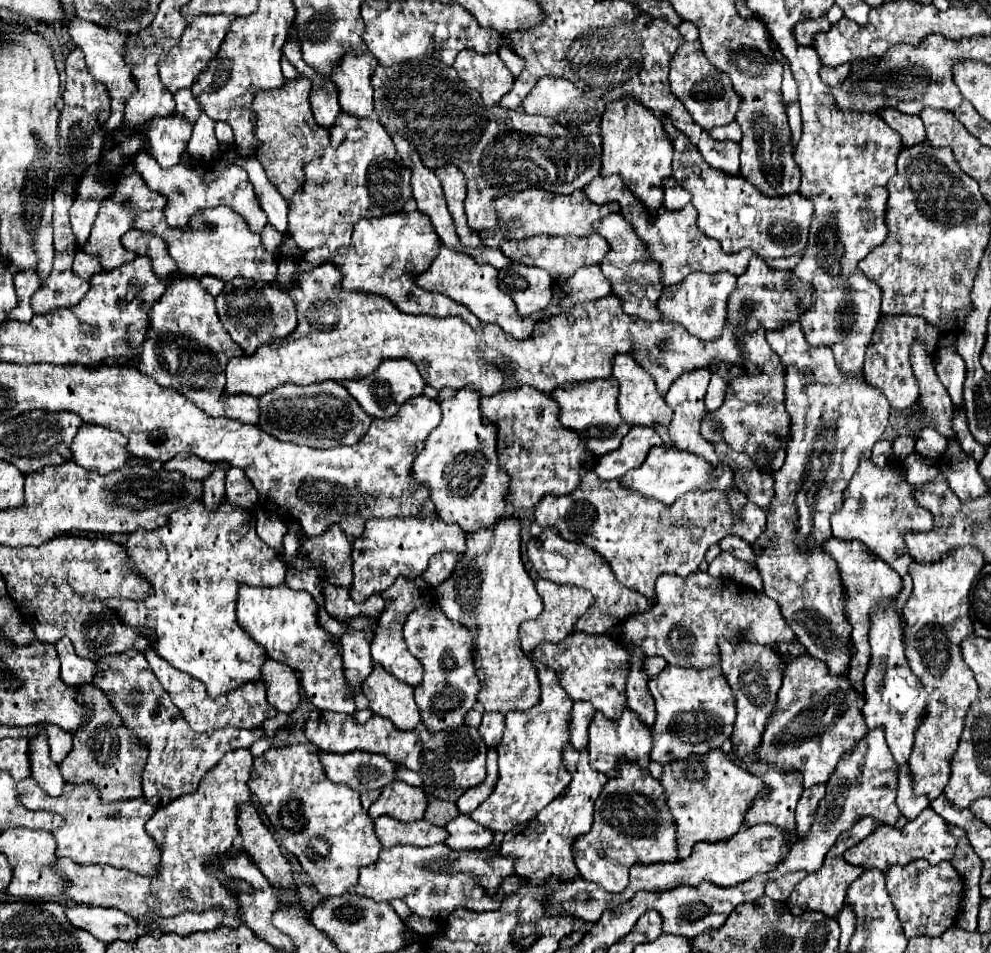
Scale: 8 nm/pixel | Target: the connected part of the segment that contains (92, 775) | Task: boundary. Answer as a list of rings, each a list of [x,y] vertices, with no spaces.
[[[92,685],[80,687],[78,699],[82,703],[88,703],[92,707],[92,719],[88,725],[80,727],[74,735],[74,747],[60,763],[60,773],[66,779],[66,783],[80,785],[80,783],[94,783],[100,791],[102,803],[112,801],[124,801],[124,799],[136,799],[142,795],[140,791],[140,775],[144,771],[144,763],[148,759],[148,751],[144,751],[132,735],[128,737],[128,729],[122,727],[120,715],[108,707],[108,699],[104,699],[104,693],[96,691]]]

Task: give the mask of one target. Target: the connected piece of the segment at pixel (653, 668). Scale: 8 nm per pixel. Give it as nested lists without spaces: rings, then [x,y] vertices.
[[[648,657],[648,659],[644,659],[644,667],[642,667],[642,671],[648,675],[648,679],[650,677],[656,677],[656,675],[660,675],[660,671],[664,671],[666,669],[666,659],[660,659],[660,657]]]

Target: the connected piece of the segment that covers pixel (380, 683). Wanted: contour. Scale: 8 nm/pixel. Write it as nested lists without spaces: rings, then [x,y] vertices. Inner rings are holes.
[[[382,667],[372,669],[362,687],[370,709],[376,715],[390,719],[398,729],[414,729],[420,723],[418,707],[414,703],[414,689],[404,687],[398,679],[392,679]]]

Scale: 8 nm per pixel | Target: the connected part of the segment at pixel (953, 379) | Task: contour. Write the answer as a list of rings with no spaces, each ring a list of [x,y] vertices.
[[[954,345],[938,349],[936,371],[938,371],[940,381],[948,389],[952,403],[962,405],[962,383],[966,377],[966,365],[964,365],[964,359],[960,359]]]

